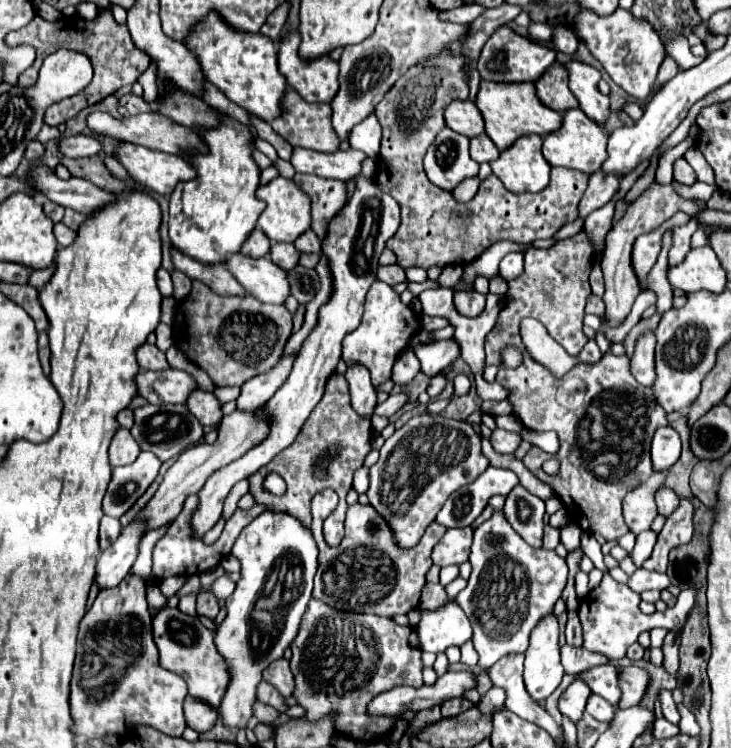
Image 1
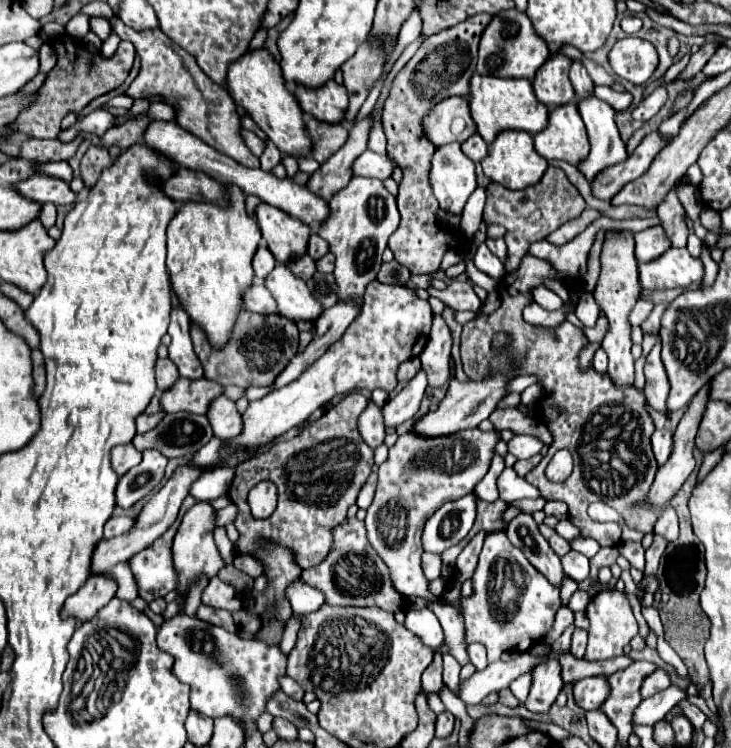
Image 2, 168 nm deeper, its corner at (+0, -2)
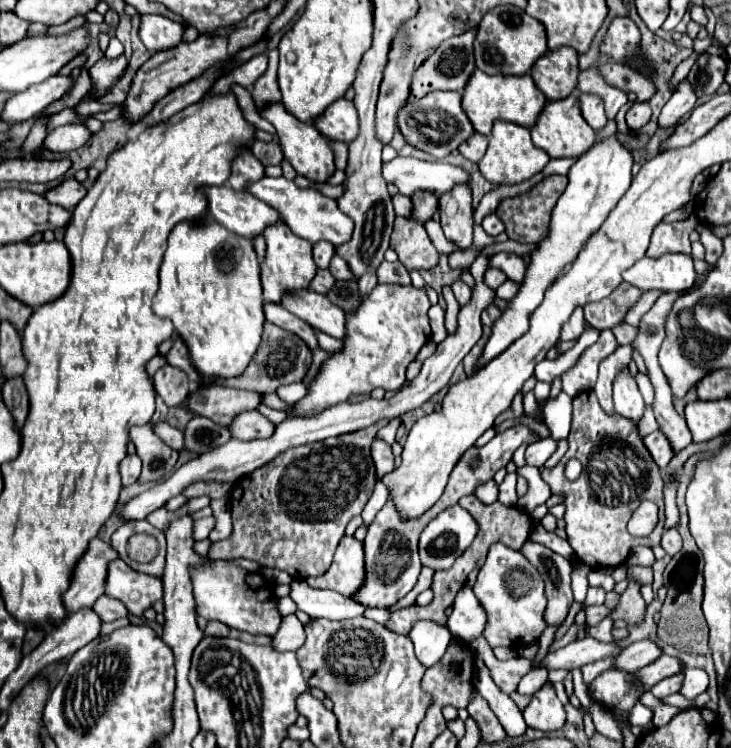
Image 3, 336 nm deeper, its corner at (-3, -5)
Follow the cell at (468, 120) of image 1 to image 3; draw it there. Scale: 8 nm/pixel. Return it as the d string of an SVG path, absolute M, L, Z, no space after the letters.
M432 91L414 103L406 103L398 111L398 119L396 119L398 129L406 139L406 143L436 159L444 159L454 149L458 149L458 145L464 143L474 133L474 127L468 121L460 101L462 95L458 91Z

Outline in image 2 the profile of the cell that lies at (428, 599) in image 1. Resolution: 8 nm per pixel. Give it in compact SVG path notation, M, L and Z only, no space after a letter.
M479 428L435 438L415 434L413 430L399 436L399 440L389 448L387 460L379 466L377 492L365 518L367 538L393 572L393 586L397 586L397 590L401 590L405 596L419 596L429 600L429 610L435 612L441 622L449 654L455 656L461 666L469 662L465 650L463 614L453 604L441 604L439 596L429 592L429 580L421 570L421 534L425 522L445 502L473 492L477 482L489 470L495 442L497 432L481 432Z

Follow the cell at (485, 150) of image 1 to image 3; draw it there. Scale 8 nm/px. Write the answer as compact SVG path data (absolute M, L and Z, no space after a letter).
M474 133L468 141L464 141L464 143L458 147L458 151L460 151L466 159L470 159L470 161L474 161L474 163L478 163L478 161L484 157L486 149L488 149L488 137L484 137L484 135L480 135L480 133Z

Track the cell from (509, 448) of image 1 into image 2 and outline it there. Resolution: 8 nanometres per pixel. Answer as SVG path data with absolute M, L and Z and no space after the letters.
M517 434L513 436L509 442L507 442L507 450L515 456L515 458L531 458L535 454L541 452L541 446L543 442L535 436L523 436L523 434Z

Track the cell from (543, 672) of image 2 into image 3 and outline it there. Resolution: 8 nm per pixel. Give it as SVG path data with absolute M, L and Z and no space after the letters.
M546 683L532 699L532 703L524 709L524 721L528 727L538 731L556 731L566 723L564 705L558 701L550 683Z

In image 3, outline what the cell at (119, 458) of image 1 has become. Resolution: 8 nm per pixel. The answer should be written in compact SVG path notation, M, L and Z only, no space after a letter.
M126 455L120 461L120 477L122 477L122 485L124 487L128 487L128 485L132 485L132 483L138 481L140 467L142 467L142 461L140 461L138 455Z

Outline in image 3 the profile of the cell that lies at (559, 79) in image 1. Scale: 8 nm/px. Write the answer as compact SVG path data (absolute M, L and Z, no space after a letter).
M560 47L544 53L530 71L536 87L546 93L550 101L570 95L576 87L578 73L578 53L572 47Z

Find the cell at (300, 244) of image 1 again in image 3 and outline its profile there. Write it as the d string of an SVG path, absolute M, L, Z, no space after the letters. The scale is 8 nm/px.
M318 241L314 245L314 261L316 261L318 269L328 269L330 259L334 257L334 253L336 253L334 245L328 245L328 241Z

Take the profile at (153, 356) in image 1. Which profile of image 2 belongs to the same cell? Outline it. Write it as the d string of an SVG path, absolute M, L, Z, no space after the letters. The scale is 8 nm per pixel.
M157 358L155 378L157 378L157 388L159 390L167 390L177 380L177 376L179 376L179 372L169 358Z

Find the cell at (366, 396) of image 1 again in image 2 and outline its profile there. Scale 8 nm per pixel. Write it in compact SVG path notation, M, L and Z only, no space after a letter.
M373 400L367 402L367 408L359 416L359 432L371 448L377 448L385 438L383 414L381 414L381 408Z

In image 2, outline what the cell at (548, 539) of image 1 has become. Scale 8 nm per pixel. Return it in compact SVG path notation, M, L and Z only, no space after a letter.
M541 524L541 526L539 526L539 530L541 530L541 534L545 536L545 540L549 542L549 546L555 550L555 554L557 554L557 556L563 556L563 554L567 554L567 552L571 550L571 544L569 544L565 538L561 538L553 528L549 528L549 526Z

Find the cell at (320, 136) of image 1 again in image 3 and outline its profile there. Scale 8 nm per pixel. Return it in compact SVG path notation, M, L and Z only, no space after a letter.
M338 141L332 143L332 149L334 149L334 159L336 159L336 167L338 169L346 169L348 165L348 145L340 145Z

